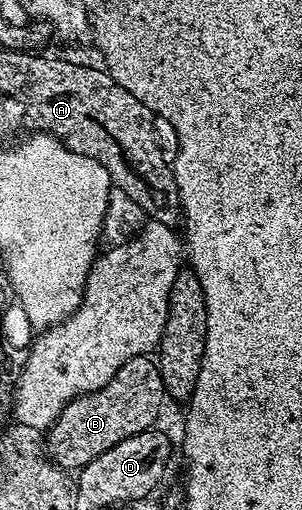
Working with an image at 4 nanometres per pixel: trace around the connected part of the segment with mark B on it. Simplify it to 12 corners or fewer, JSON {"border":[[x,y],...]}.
{"border":[[150,355],[68,404],[45,436],[81,470],[154,429],[165,389]]}

